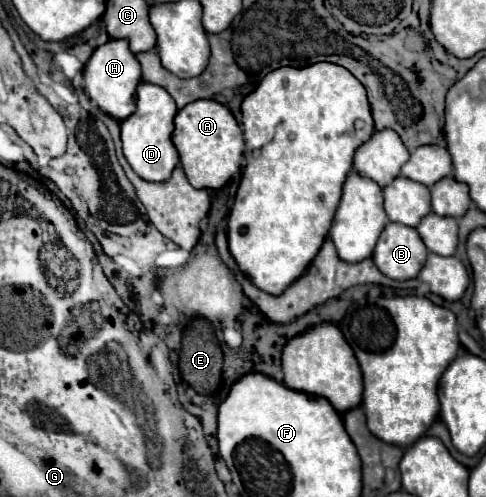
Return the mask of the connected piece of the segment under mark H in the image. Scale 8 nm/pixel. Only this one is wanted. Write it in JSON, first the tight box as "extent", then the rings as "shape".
{"extent":[84,39,140,121],"shape":[[[110,39],[98,47],[84,67],[84,91],[112,119],[124,121],[136,111],[136,87],[140,83],[140,63],[128,49],[126,39]]]}

